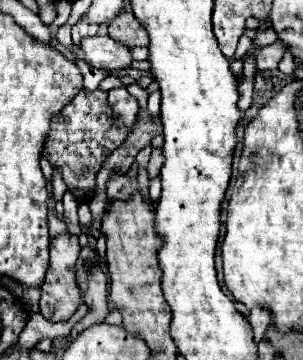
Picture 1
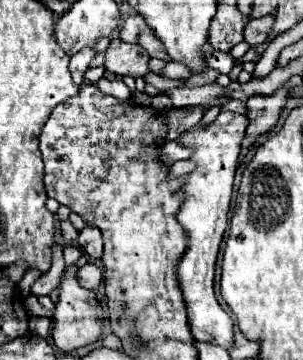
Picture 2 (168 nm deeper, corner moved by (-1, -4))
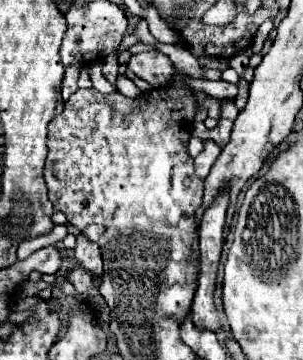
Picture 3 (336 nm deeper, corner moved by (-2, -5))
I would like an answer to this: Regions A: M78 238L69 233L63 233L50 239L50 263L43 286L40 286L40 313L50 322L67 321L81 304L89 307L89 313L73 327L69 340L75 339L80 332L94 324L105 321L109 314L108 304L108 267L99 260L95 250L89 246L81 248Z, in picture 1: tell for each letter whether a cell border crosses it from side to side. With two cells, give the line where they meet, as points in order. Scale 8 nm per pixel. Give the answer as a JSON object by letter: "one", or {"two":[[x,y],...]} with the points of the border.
{"A":{"two":[[82,248],[75,263],[75,275],[76,283],[84,302]]}}

